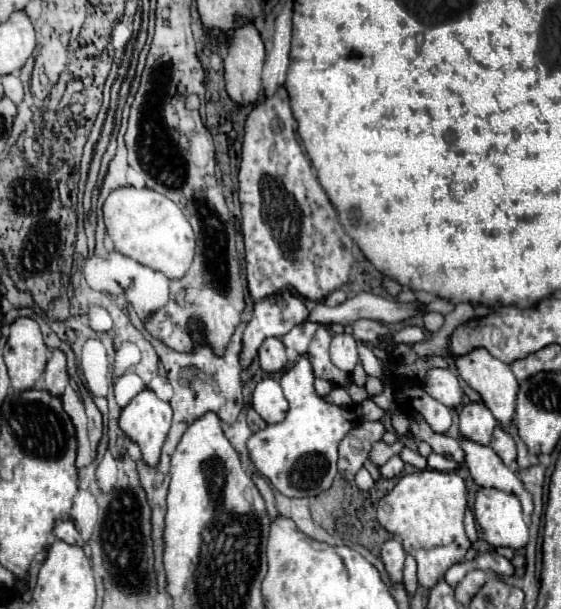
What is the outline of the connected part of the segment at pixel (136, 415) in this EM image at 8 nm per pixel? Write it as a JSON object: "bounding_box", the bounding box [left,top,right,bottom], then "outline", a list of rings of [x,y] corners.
{"bounding_box":[119,388,171,466],"outline":[[[145,388],[121,410],[119,426],[141,446],[143,460],[149,466],[157,466],[161,446],[171,426],[171,406],[159,400],[151,388]]]}

